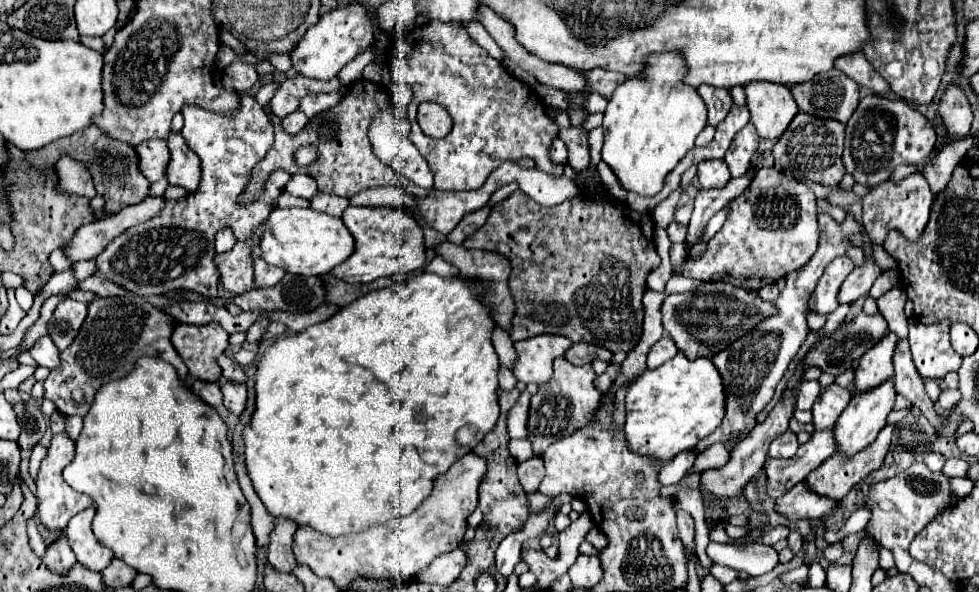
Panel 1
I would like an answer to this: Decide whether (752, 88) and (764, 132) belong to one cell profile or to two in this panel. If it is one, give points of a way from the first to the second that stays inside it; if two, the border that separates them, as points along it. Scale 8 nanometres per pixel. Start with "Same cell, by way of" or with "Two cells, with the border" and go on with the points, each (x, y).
Same cell, by way of (768, 105)

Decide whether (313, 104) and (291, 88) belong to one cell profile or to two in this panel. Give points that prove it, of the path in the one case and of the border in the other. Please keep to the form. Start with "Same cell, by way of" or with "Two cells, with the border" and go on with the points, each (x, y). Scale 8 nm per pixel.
Two cells, with the border (298, 109), (299, 102), (309, 94), (338, 92), (342, 87), (344, 87)

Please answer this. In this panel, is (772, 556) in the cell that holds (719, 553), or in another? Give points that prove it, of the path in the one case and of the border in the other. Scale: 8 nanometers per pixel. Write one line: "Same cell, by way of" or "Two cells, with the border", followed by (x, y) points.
Same cell, by way of (746, 558)

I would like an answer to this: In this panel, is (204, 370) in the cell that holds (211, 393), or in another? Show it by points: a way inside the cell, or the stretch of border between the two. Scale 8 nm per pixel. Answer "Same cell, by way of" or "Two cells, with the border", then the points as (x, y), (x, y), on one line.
Two cells, with the border (191, 380), (199, 379), (204, 380), (205, 382), (212, 383), (221, 382)

